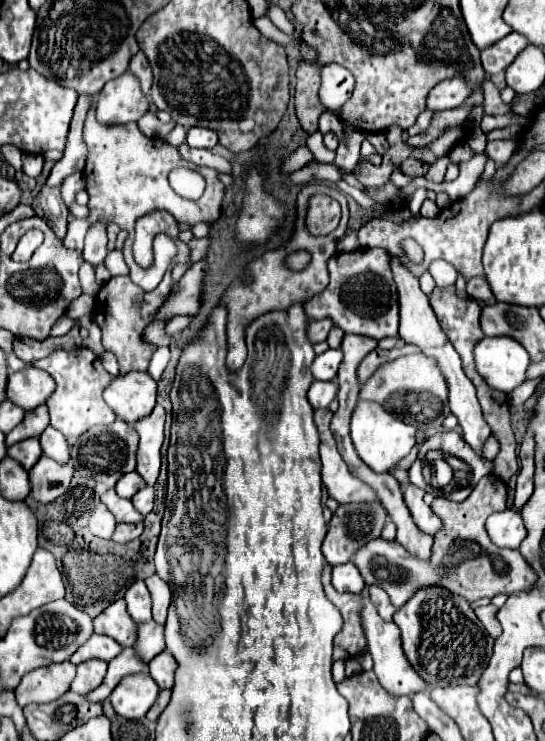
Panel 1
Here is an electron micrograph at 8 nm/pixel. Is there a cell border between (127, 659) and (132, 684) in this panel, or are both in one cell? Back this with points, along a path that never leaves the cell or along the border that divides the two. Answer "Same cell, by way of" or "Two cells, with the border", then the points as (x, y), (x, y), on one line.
Two cells, with the border (109, 698), (113, 689), (127, 675), (136, 675), (147, 671)

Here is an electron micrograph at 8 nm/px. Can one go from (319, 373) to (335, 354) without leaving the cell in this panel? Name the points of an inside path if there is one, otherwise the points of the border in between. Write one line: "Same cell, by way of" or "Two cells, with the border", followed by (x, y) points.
Same cell, by way of (319, 364)

